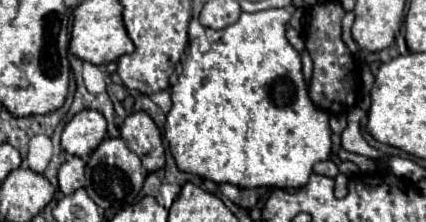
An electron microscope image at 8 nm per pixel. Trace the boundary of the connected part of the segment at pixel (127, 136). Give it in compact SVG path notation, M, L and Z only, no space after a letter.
M145 112L129 114L121 126L121 138L141 158L149 172L165 166L165 148L161 132Z

